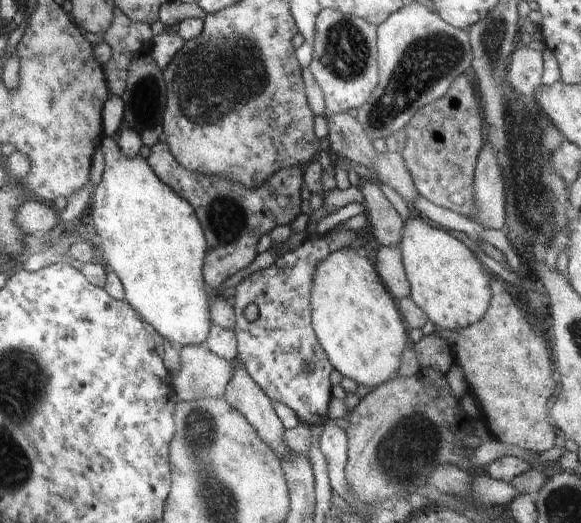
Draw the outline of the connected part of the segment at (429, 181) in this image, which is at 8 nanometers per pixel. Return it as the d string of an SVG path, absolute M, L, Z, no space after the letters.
M469 72L469 78L467 78L465 74L462 74L459 78L453 80L453 86L447 90L447 94L443 98L439 98L433 104L427 104L423 110L417 110L405 129L407 134L405 148L400 153L419 195L437 206L448 208L465 217L477 212L475 210L475 200L473 200L474 170L477 157L479 152L483 150L486 140L481 104L475 98L473 88L477 88L473 75Z

